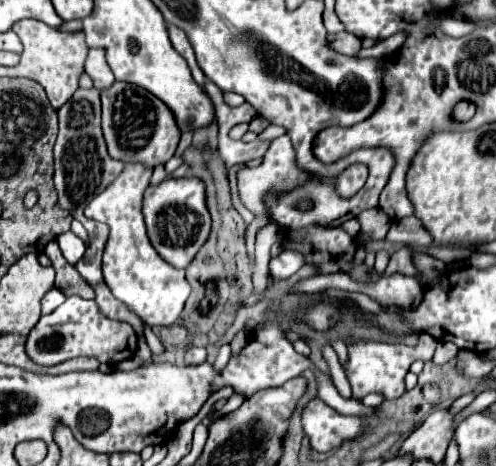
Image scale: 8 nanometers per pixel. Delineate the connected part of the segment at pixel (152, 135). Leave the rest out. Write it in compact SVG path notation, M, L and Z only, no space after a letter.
M115 82L111 88L105 88L101 92L101 102L103 102L103 134L109 154L115 160L155 168L173 158L181 132L177 128L171 110L159 98L155 98L151 92L135 84Z

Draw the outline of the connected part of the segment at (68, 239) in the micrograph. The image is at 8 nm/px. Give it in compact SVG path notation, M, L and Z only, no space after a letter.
M65 232L61 236L57 236L57 242L61 246L61 252L63 256L71 262L71 264L77 264L83 254L85 254L85 244L81 242L81 238L77 238L73 232Z

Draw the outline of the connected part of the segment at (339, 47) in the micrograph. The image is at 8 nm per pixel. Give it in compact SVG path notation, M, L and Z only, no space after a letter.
M337 32L337 34L327 34L327 46L339 54L353 56L361 46L361 40L355 38L353 34L347 32Z

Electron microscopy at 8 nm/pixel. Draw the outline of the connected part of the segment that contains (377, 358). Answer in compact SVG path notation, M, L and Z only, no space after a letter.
M419 336L419 344L415 348L405 344L389 344L389 342L347 342L349 346L349 364L345 374L353 388L353 398L365 398L369 392L381 392L385 398L399 398L405 394L405 376L409 372L411 362L423 360L423 356L433 356L437 348L437 340L429 336Z

